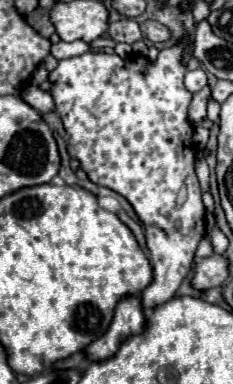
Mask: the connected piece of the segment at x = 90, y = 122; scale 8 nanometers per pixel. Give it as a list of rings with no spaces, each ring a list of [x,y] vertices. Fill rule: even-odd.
[[[180,43],[178,47],[170,47],[170,49],[164,49],[158,53],[158,59],[156,63],[150,63],[146,57],[138,57],[138,55],[130,55],[128,59],[122,59],[118,55],[108,55],[108,53],[84,53],[84,55],[78,55],[78,57],[70,57],[70,59],[62,59],[58,63],[58,67],[54,71],[50,71],[50,81],[52,81],[52,97],[56,101],[56,111],[58,115],[62,117],[62,123],[66,127],[66,131],[70,133],[70,143],[68,143],[68,153],[70,157],[76,157],[82,165],[82,169],[86,171],[88,179],[96,185],[104,185],[120,195],[124,195],[130,205],[134,207],[136,215],[140,217],[140,221],[144,223],[146,227],[146,247],[148,247],[148,255],[150,255],[150,263],[152,263],[152,269],[154,269],[154,281],[152,285],[148,285],[144,291],[142,291],[142,307],[144,309],[152,309],[152,307],[158,307],[158,305],[164,305],[168,303],[170,299],[176,297],[176,291],[178,287],[182,285],[184,277],[188,275],[188,271],[192,269],[192,263],[194,263],[194,251],[198,247],[198,241],[204,237],[206,233],[206,225],[204,225],[204,203],[202,203],[202,189],[200,189],[200,183],[198,183],[198,177],[194,173],[194,159],[196,159],[196,149],[192,149],[192,133],[194,133],[194,127],[188,123],[186,119],[186,109],[192,101],[192,93],[186,91],[182,79],[184,79],[184,73],[186,73],[186,67],[182,65],[182,53],[184,53],[184,47],[186,43]]]

